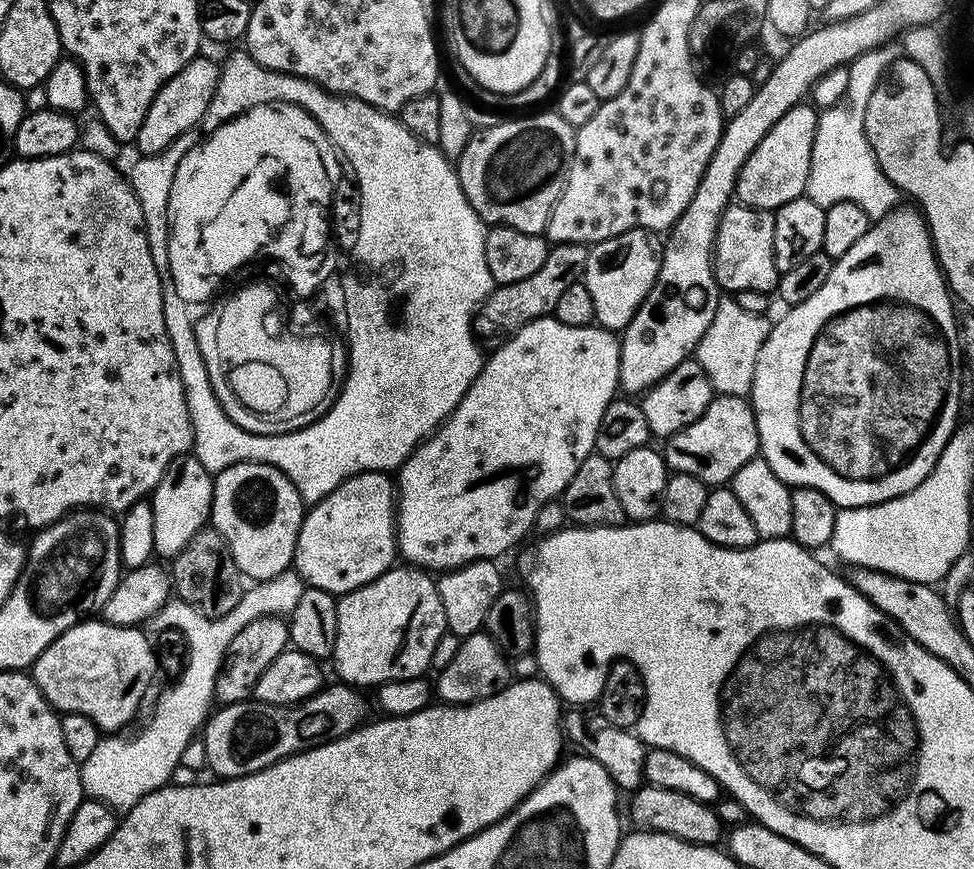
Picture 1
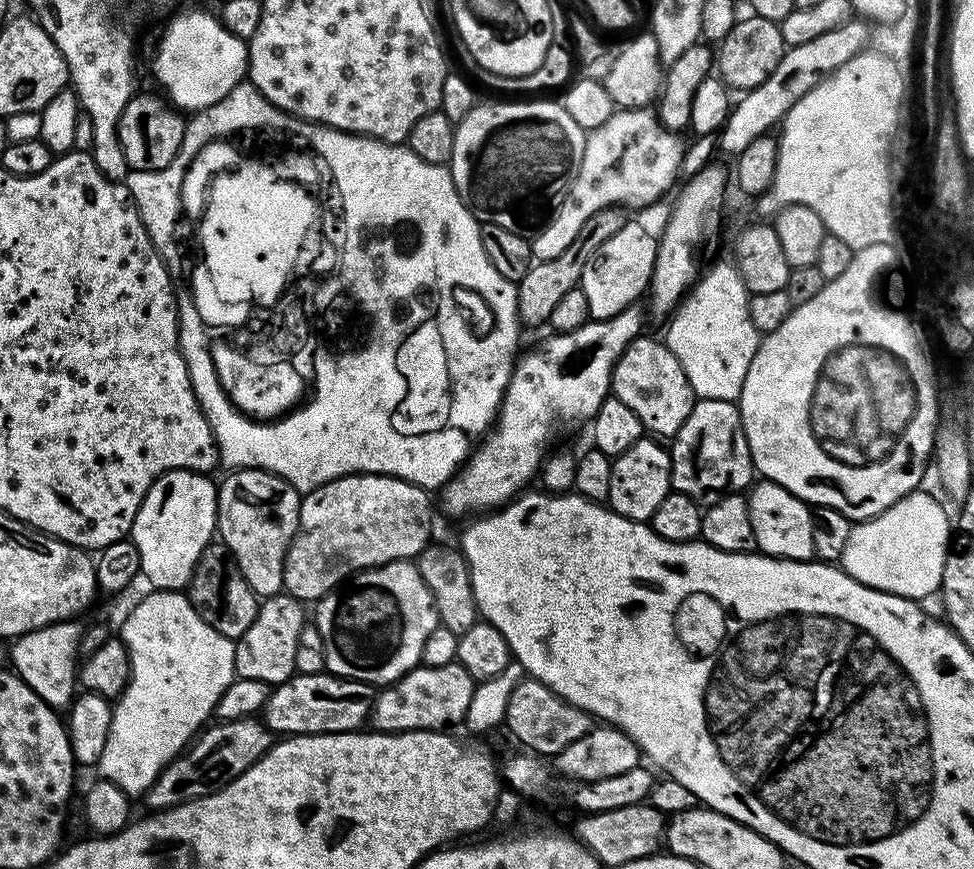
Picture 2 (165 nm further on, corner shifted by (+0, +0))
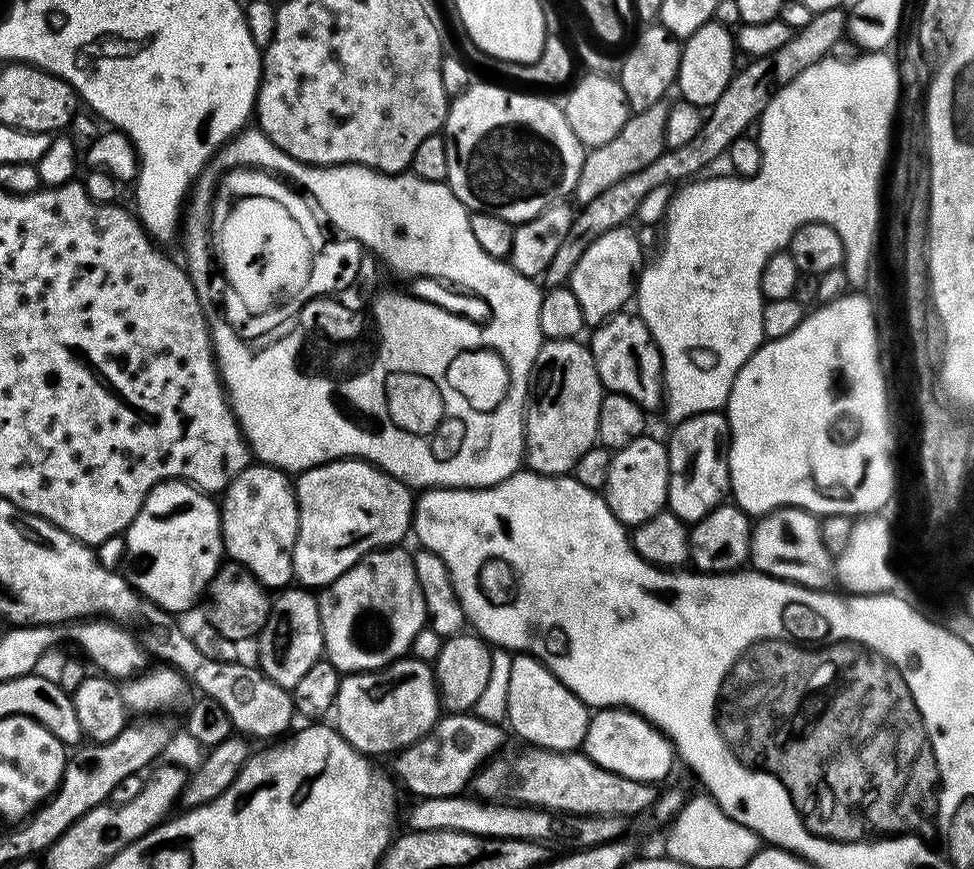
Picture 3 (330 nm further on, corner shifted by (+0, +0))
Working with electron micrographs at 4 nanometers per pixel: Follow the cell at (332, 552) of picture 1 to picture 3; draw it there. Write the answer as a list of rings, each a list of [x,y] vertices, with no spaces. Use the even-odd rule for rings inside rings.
[[[349,458],[346,460],[332,460],[329,464],[320,464],[317,468],[311,468],[299,473],[295,477],[294,487],[296,490],[296,505],[298,506],[298,534],[296,535],[294,554],[292,555],[292,574],[303,587],[309,590],[323,590],[331,586],[339,576],[346,570],[353,568],[368,552],[374,552],[377,548],[390,548],[399,545],[401,543],[400,539],[406,534],[409,535],[414,515],[413,493],[407,484],[400,480],[395,480],[392,476],[387,476],[382,469],[377,468],[374,464],[369,464],[366,460]]]

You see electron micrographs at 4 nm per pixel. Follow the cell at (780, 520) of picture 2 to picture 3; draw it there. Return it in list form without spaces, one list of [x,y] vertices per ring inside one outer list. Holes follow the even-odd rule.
[[[778,508],[755,521],[750,564],[757,572],[801,584],[803,588],[824,590],[834,580],[834,556],[824,545],[821,521],[803,508]]]

